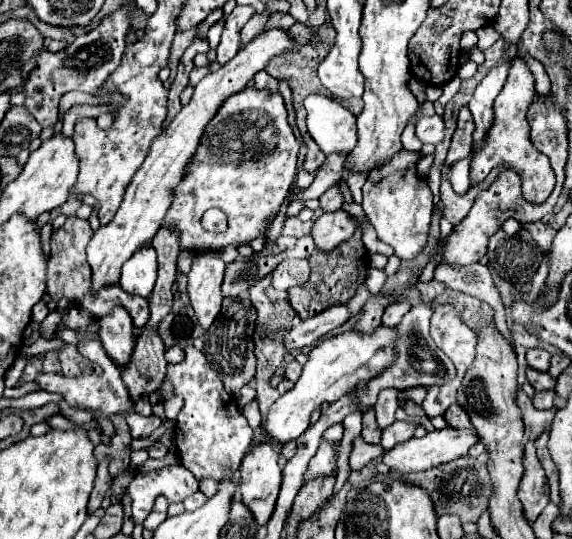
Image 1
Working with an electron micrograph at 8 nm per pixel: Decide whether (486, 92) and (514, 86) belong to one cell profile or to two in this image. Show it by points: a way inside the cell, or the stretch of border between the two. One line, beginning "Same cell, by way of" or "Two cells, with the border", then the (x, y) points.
Two cells, with the border (488, 132), (494, 121), (495, 99), (501, 93), (501, 89), (503, 89), (503, 85), (508, 77), (510, 69), (509, 58)

